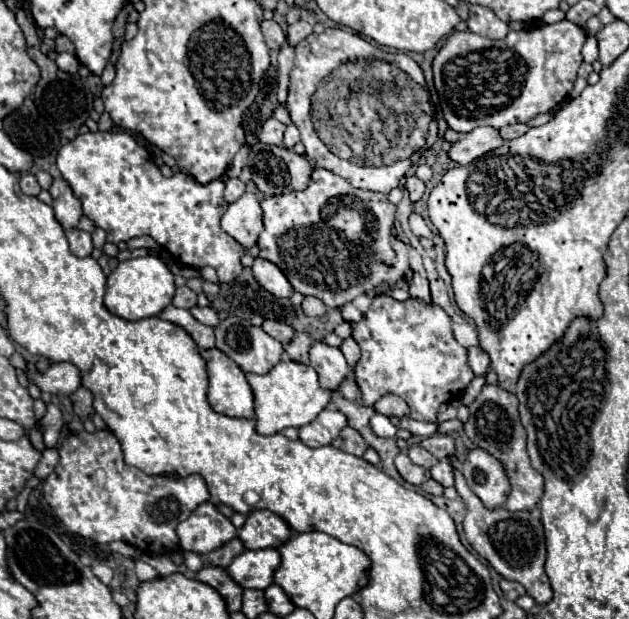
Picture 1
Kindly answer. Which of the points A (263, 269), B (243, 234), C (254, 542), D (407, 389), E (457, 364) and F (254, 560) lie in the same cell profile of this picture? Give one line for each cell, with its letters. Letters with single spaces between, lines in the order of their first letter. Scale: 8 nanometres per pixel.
A
B
C
D E
F

